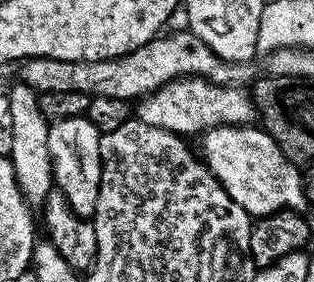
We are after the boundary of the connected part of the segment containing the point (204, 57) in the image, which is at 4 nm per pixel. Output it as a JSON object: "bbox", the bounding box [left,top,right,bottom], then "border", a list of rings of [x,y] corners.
{"bbox":[20,31,240,102],"border":[[[190,31],[154,37],[149,43],[132,49],[120,57],[101,61],[51,60],[32,57],[20,64],[20,80],[41,95],[84,93],[87,96],[107,96],[112,102],[141,99],[162,85],[183,77],[203,77],[219,85],[232,85],[240,80],[240,66],[223,61],[197,35]]]}

